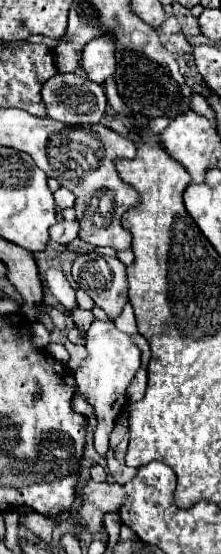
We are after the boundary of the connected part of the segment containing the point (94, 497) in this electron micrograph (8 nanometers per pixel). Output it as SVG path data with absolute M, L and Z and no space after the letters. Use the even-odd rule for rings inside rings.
M89 481L83 493L83 505L79 509L79 523L97 531L103 525L103 515L119 511L127 501L127 493L119 483L95 483Z

